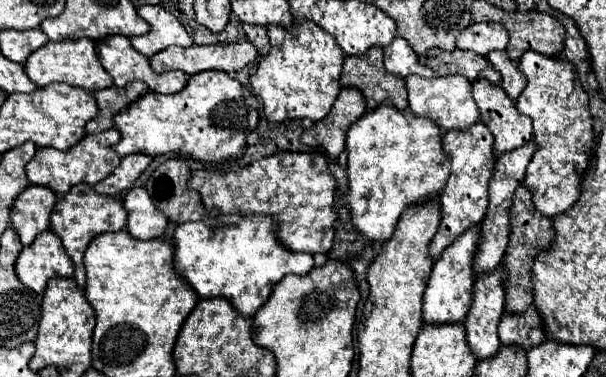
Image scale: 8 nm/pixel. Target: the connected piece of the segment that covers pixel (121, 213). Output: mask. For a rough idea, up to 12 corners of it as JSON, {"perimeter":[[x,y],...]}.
{"perimeter":[[75,184],[59,198],[51,230],[85,288],[83,254],[103,232],[123,230],[119,198]]}

